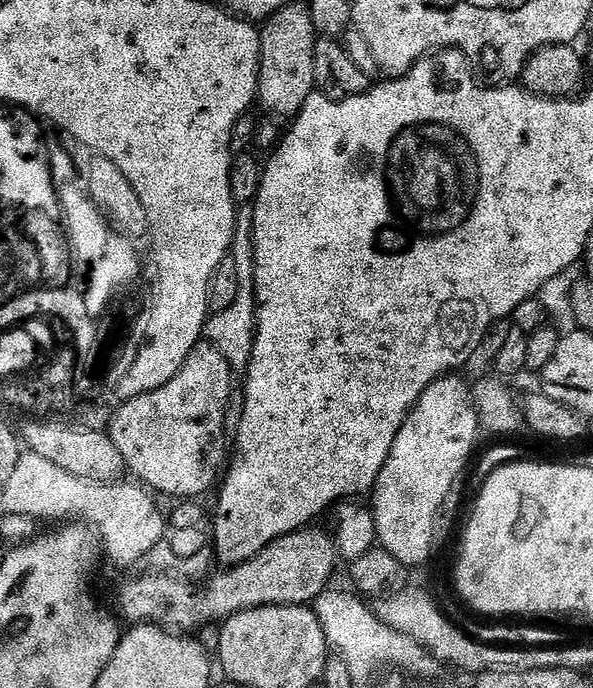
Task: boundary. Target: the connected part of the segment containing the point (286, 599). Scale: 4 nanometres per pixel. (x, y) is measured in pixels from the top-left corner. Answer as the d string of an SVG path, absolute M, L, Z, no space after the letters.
M308 526L288 536L281 536L267 548L261 550L253 560L247 560L235 566L225 567L224 572L209 578L205 584L191 584L188 580L179 580L176 576L140 576L137 580L128 580L120 588L116 600L120 603L119 615L129 621L129 625L158 624L165 630L175 630L188 634L191 628L200 628L203 624L212 624L229 620L234 614L251 608L261 608L267 604L303 604L311 605L329 587L328 579L336 568L338 561L338 544L316 526Z

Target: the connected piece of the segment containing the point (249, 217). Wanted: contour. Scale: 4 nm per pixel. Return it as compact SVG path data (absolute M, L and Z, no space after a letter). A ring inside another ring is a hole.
M241 205L237 211L236 234L233 241L232 259L236 266L236 278L240 282L234 302L215 315L213 313L205 325L205 337L225 355L230 367L238 374L245 373L251 359L254 329L258 324L258 305L255 295L255 251L252 243L255 207ZM246 322L246 336L236 334L236 328Z

